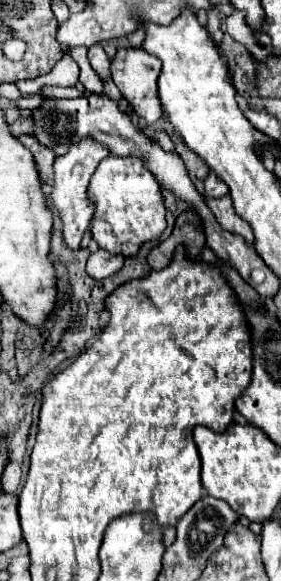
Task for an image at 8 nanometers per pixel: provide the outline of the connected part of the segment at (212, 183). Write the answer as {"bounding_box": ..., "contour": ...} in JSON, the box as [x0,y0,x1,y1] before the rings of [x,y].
{"bounding_box":[205,171,229,197],"contour":[[[211,171],[205,179],[205,197],[223,197],[227,193],[229,193],[229,189],[225,187],[225,183],[221,179],[217,179],[217,175],[213,175],[213,171]]]}

